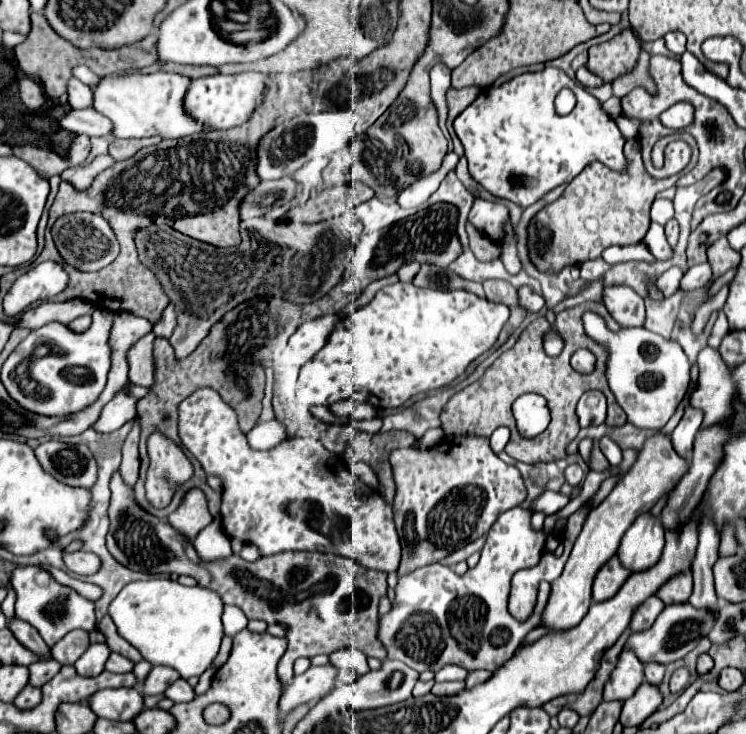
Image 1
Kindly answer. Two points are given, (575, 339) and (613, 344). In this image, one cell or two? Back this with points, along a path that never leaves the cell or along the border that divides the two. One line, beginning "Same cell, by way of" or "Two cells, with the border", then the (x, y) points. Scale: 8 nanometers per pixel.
Two cells, with the border (585, 313), (582, 318), (582, 327), (585, 329), (588, 337), (607, 352), (605, 371)

